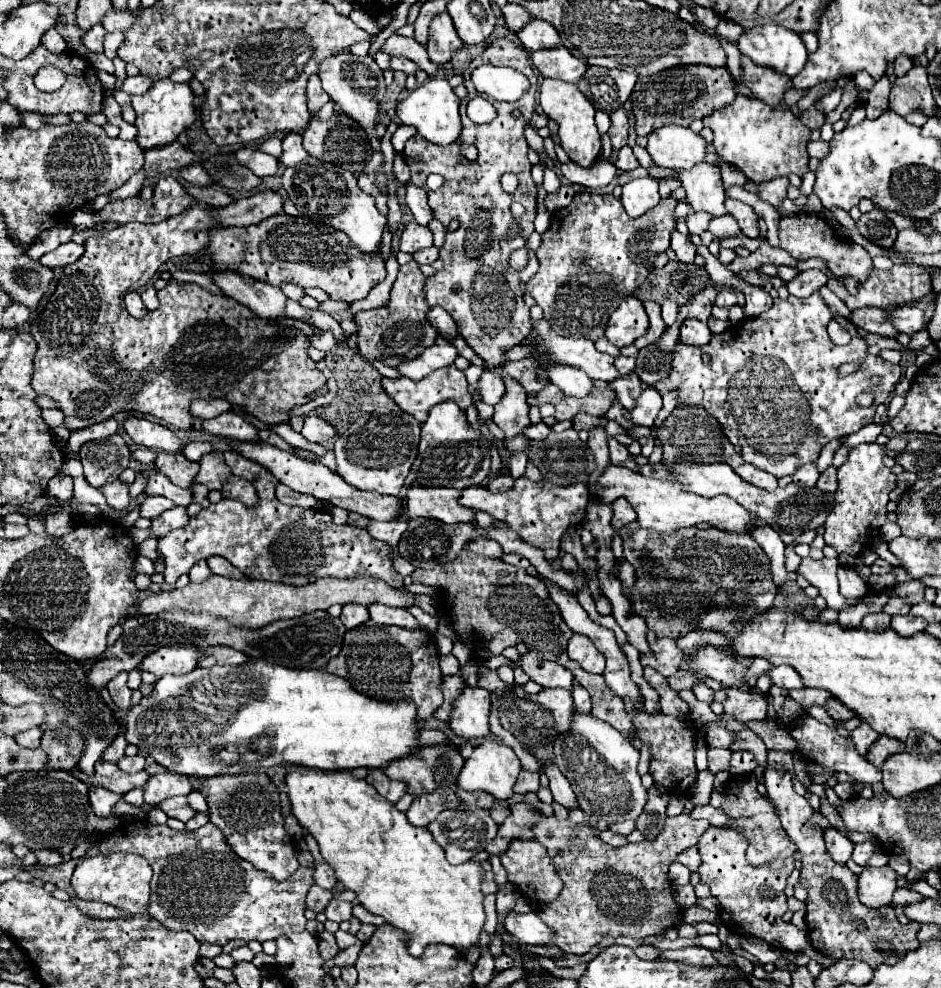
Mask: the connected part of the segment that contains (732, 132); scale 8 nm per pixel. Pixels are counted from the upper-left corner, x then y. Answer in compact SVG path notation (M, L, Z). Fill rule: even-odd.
M736 93L734 103L712 111L712 115L704 119L704 127L714 131L714 151L754 183L766 183L790 173L802 177L808 171L804 145L810 139L810 129L786 105L770 107L758 99Z

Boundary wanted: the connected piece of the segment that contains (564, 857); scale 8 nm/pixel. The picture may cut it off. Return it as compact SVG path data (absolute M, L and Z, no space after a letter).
M682 813L676 817L668 817L662 833L654 841L640 841L640 843L628 843L624 847L610 847L600 837L598 831L590 829L588 823L574 825L568 821L558 821L552 817L542 817L542 823L534 827L536 841L540 841L546 849L550 859L554 861L554 869L558 877L562 879L564 887L556 901L546 905L544 911L538 911L538 917L554 931L556 939L554 943L568 953L574 955L586 955L594 945L598 945L604 937L648 937L648 935L660 935L668 927L676 927L682 923L682 911L674 901L671 883L668 879L669 866L676 861L678 854L684 850L696 846L703 833L710 827L708 821L694 821L690 815Z

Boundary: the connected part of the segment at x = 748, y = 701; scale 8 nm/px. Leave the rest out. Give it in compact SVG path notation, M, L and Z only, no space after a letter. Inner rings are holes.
M738 687L726 689L724 711L736 721L762 721L766 719L768 701L756 691L742 691Z

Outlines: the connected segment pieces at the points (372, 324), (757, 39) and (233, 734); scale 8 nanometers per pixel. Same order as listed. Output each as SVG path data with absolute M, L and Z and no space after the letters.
M410 261L400 267L398 279L390 291L390 301L384 307L358 311L354 315L354 323L358 327L358 349L366 361L382 361L390 367L398 367L404 361L416 359L426 347L436 341L438 331L434 331L434 327L426 321L430 305L424 299L424 281L426 277L420 273L418 263Z
M776 23L744 29L738 39L738 49L750 55L754 63L766 65L790 79L802 71L808 59L800 35Z
M246 661L246 665L214 665L208 669L194 669L186 675L164 675L158 683L156 689L142 697L140 705L130 707L126 713L126 741L130 745L136 745L142 751L150 751L150 757L160 763L162 767L182 773L182 775L192 775L192 777L214 777L220 773L242 773L242 771L258 771L258 769L268 769L280 763L292 763L292 765L304 765L304 767L316 767L322 771L352 771L358 767L364 769L382 769L388 763L404 757L412 757L416 751L422 749L420 745L420 727L418 727L418 717L416 717L416 705L410 701L376 701L364 693L358 693L350 687L350 683L342 677L334 677L328 671L322 669L286 669L276 663L262 663L262 661Z

